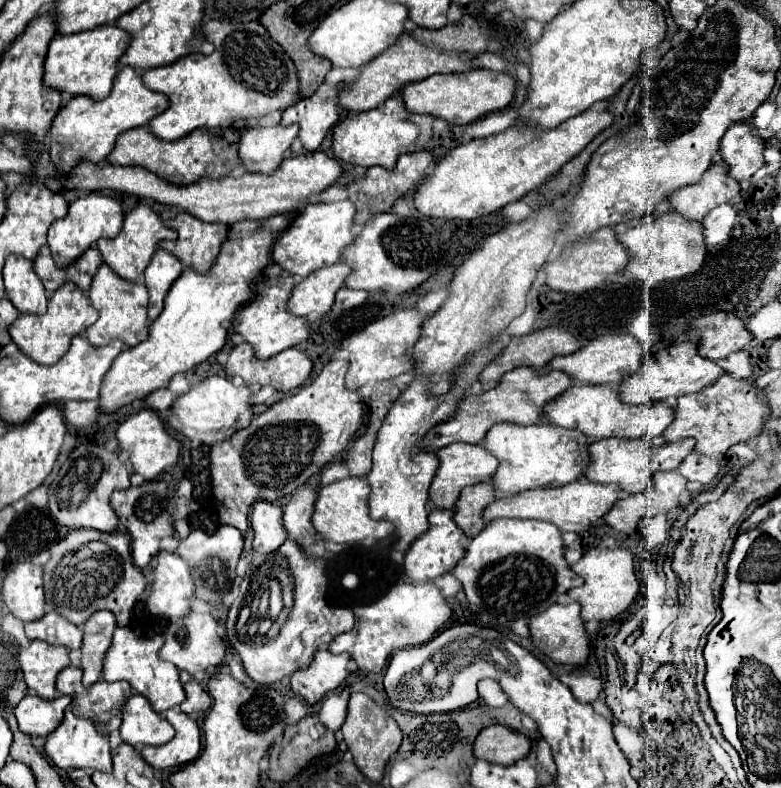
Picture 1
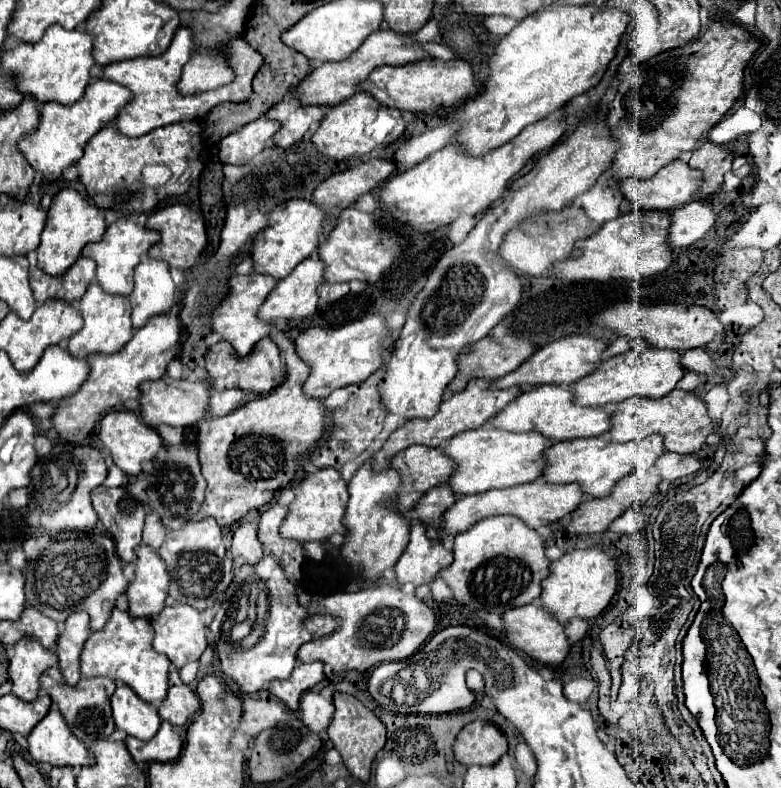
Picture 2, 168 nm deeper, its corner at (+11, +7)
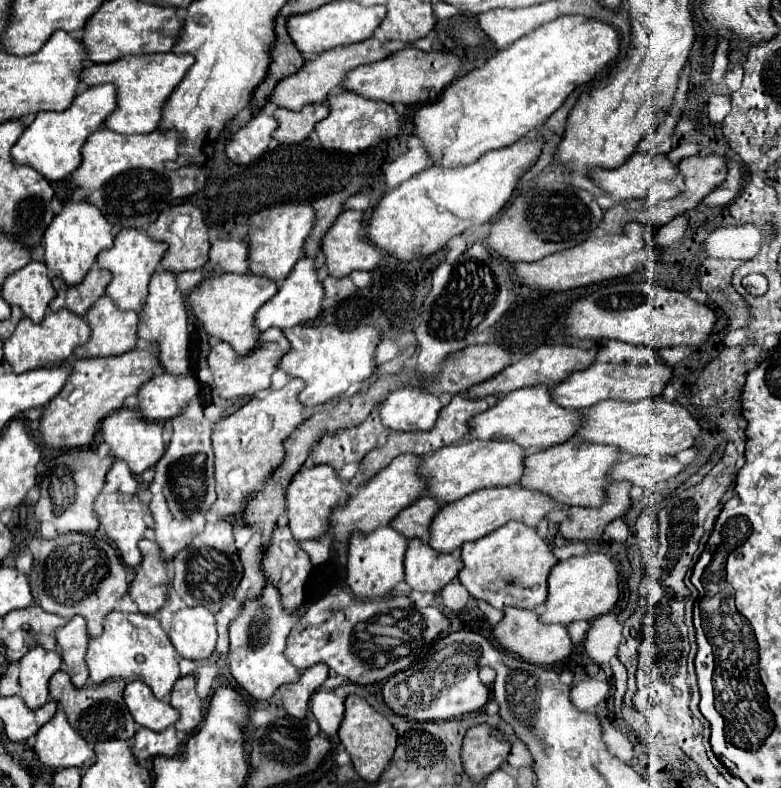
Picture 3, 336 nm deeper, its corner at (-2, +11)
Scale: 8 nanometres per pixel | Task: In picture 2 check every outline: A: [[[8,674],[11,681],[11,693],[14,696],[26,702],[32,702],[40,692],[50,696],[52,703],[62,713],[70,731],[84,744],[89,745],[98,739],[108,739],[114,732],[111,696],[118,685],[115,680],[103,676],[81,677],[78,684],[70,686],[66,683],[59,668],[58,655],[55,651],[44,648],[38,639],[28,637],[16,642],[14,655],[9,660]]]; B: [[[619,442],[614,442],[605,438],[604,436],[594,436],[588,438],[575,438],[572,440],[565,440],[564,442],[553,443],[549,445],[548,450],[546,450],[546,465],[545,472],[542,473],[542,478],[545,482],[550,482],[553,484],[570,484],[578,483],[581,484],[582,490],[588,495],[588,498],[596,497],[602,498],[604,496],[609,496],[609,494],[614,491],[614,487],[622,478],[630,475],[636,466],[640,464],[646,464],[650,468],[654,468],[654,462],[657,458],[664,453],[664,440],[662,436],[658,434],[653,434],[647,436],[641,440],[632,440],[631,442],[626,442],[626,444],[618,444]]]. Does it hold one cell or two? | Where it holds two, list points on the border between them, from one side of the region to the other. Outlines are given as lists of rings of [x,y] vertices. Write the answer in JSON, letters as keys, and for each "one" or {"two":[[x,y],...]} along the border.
{"A":{"two":[[58,665],[52,665],[39,677],[40,691]]},"B":"one"}

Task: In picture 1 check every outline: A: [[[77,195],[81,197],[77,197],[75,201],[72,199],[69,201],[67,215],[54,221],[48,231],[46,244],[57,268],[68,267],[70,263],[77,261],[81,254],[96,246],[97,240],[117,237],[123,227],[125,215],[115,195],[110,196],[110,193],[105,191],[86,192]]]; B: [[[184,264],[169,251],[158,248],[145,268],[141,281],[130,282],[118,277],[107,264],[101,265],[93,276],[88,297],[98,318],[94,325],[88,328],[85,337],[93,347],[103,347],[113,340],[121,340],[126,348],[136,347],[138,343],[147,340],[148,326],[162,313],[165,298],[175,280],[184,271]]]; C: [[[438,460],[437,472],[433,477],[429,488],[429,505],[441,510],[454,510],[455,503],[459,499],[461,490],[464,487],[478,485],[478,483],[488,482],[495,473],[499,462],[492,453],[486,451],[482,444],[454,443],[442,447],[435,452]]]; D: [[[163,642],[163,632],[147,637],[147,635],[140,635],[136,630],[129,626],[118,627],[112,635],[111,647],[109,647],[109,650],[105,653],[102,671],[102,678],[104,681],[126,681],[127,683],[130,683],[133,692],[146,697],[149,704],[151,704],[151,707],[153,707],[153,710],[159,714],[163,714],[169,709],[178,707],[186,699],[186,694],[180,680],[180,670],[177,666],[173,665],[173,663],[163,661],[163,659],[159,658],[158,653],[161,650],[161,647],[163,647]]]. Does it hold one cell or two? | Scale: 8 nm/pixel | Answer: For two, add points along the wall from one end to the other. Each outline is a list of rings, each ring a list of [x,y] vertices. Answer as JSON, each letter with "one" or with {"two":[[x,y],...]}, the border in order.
{"A":"one","B":{"two":[[142,282],[147,291],[146,318],[148,324]]},"C":"one","D":"one"}

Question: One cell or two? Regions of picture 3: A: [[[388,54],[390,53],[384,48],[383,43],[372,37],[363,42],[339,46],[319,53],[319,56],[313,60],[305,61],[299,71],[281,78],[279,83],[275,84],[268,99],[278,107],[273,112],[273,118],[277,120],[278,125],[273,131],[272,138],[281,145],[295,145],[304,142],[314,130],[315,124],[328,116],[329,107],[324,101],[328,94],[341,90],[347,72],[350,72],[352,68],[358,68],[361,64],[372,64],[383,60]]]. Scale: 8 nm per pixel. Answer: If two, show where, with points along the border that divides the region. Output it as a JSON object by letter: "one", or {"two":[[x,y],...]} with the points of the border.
{"A":{"two":[[323,103],[320,101],[305,103],[296,110],[278,107]]}}

